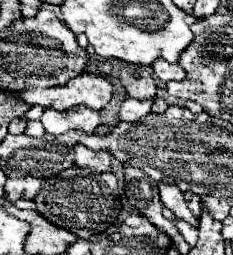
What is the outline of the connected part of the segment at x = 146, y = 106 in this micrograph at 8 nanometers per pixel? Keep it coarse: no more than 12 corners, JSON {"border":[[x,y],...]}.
{"border":[[153,99],[121,103],[119,119],[137,121],[151,113]]}

